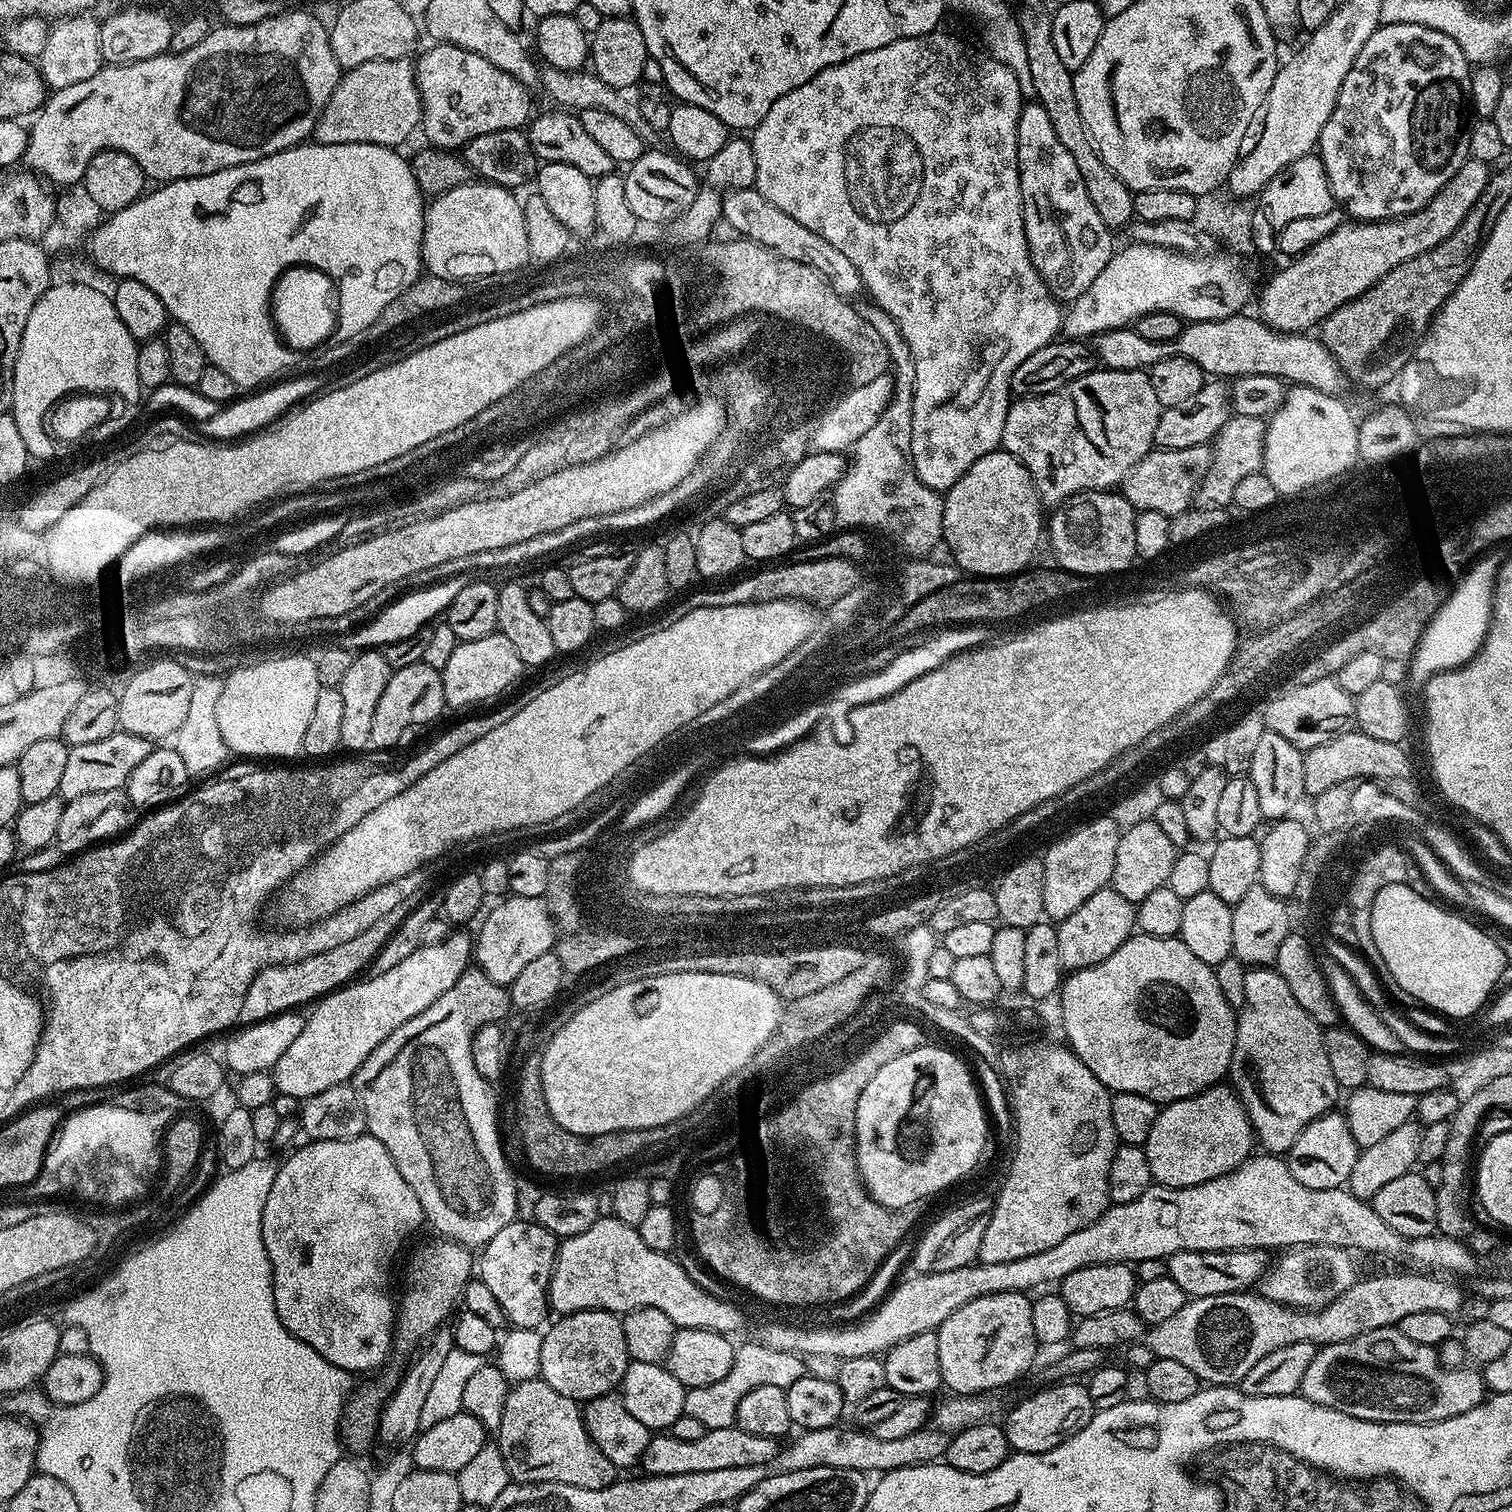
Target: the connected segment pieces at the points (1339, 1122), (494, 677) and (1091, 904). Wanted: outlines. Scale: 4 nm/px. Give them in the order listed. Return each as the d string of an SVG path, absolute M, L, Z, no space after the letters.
M1333 1110L1327 1116L1320 1116L1307 1124L1286 1153L1290 1174L1294 1174L1302 1186L1326 1190L1347 1185L1350 1170L1354 1170L1354 1162L1360 1157L1361 1147L1356 1143L1347 1119L1338 1113Z
M499 630L477 640L457 643L454 654L450 654L450 662L446 662L440 673L444 687L444 703L449 709L468 708L471 704L492 700L495 696L502 695L525 668L525 664L514 651L514 645Z
M1110 886L1098 890L1098 894L1090 894L1090 898L1086 898L1086 902L1082 902L1078 910L1074 910L1074 914L1059 921L1056 933L1061 969L1074 973L1110 958L1110 954L1114 954L1118 946L1122 946L1133 936L1135 928L1136 908L1129 900L1122 898L1122 894L1118 894Z

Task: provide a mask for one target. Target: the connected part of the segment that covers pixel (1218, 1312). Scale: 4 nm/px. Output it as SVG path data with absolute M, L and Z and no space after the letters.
M1392 1272L1389 1276L1368 1276L1357 1279L1354 1286L1350 1286L1350 1290L1346 1290L1338 1298L1334 1298L1334 1302L1330 1302L1325 1308L1319 1310L1301 1310L1298 1308L1287 1308L1285 1304L1279 1304L1273 1300L1267 1300L1264 1296L1253 1294L1251 1291L1231 1292L1230 1294L1214 1294L1213 1296L1198 1296L1189 1299L1186 1306L1182 1306L1182 1310L1178 1310L1178 1314L1174 1314L1171 1318L1166 1318L1166 1322L1158 1322L1151 1325L1146 1332L1146 1342L1150 1346L1150 1350L1154 1350L1154 1354L1158 1360L1162 1358L1174 1358L1174 1362L1182 1362L1182 1366L1187 1366L1189 1370L1194 1370L1196 1377L1201 1382L1207 1382L1212 1386L1236 1386L1239 1385L1242 1378L1246 1378L1246 1373L1251 1370L1258 1362L1262 1362L1262 1358L1266 1358L1266 1354L1274 1354L1274 1350L1278 1350L1282 1346L1290 1346L1290 1342L1306 1342L1309 1340L1311 1344L1323 1346L1326 1344L1337 1344L1338 1342L1346 1342L1350 1338L1358 1338L1358 1334L1366 1334L1370 1330L1378 1330L1379 1328L1391 1328L1399 1326L1402 1318L1407 1318L1410 1314L1419 1314L1422 1310L1438 1310L1439 1312L1447 1312L1456 1314L1463 1302L1464 1296L1460 1293L1460 1288L1456 1284L1451 1284L1451 1279L1441 1278L1436 1274L1428 1274L1432 1276L1419 1276L1416 1272Z

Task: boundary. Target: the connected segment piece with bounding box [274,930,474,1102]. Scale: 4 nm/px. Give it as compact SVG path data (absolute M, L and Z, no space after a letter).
M453 931L440 944L421 946L386 974L369 975L361 984L352 982L325 995L315 1005L317 1008L307 1013L302 1034L278 1058L274 1069L277 1093L303 1102L309 1096L322 1094L322 1090L330 1090L330 1086L349 1083L362 1062L398 1026L422 1014L426 1006L442 998L458 982L474 956L473 937L462 931Z

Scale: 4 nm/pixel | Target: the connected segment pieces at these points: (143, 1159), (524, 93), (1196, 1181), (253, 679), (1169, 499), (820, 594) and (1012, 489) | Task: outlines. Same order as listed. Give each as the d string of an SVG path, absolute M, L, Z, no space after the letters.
M119 1102L112 1104L92 1104L81 1112L63 1121L44 1156L44 1165L30 1185L33 1197L77 1196L80 1200L93 1200L106 1206L128 1206L139 1201L139 1196L147 1190L148 1184L157 1183L162 1172L162 1141L170 1124L170 1114L166 1110L139 1112L123 1108Z
M436 42L424 53L419 53L420 61L415 61L416 85L420 91L420 110L422 113L422 136L429 145L438 149L460 150L464 145L482 134L490 134L494 130L523 129L533 115L532 100L528 97L529 89L517 82L506 70L498 70L494 62L482 58L482 54L474 54L465 48L453 44Z
M1221 1082L1196 1096L1165 1103L1157 1111L1150 1138L1146 1138L1142 1147L1155 1183L1168 1188L1185 1188L1210 1182L1210 1178L1234 1170L1253 1155L1252 1144L1254 1148L1256 1143L1248 1112L1235 1087Z
M311 655L305 656L280 656L277 660L264 660L261 664L248 664L245 668L236 668L224 680L222 698L218 698L218 730L222 730L222 738L228 744L229 753L240 756L292 756L301 751L299 740L306 734L306 726L310 722L310 714L314 710L314 702L318 698L320 689L318 670L314 670Z
M1208 444L1186 446L1186 450L1166 450L1153 447L1126 474L1122 485L1122 494L1132 503L1137 512L1158 510L1158 514L1166 517L1182 514L1193 507L1200 491L1200 484L1206 478L1206 470L1210 470L1212 450Z
M842 557L783 564L769 567L772 568L769 572L756 572L753 576L746 577L745 580L729 583L728 586L732 592L728 592L728 600L738 600L741 604L755 604L765 600L791 598L805 602L824 600L825 605L830 605L862 583L862 576L856 569L859 567L853 561Z
M997 450L978 458L966 474L950 489L944 499L943 543L948 543L952 551L951 559L965 573L976 578L995 578L1010 576L1014 572L1025 571L1033 563L1032 555L1036 552L1040 540L1042 544L1042 501L1036 491L1032 476L1022 466L1018 458L1008 452Z

